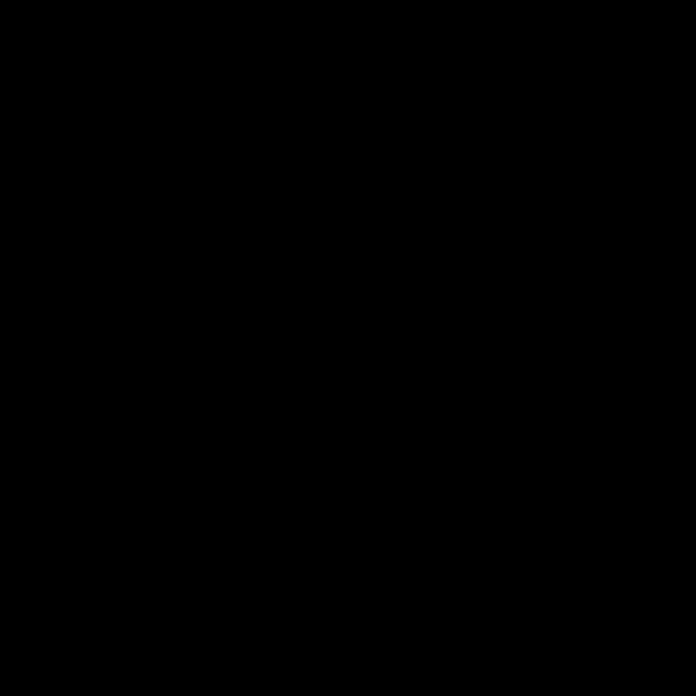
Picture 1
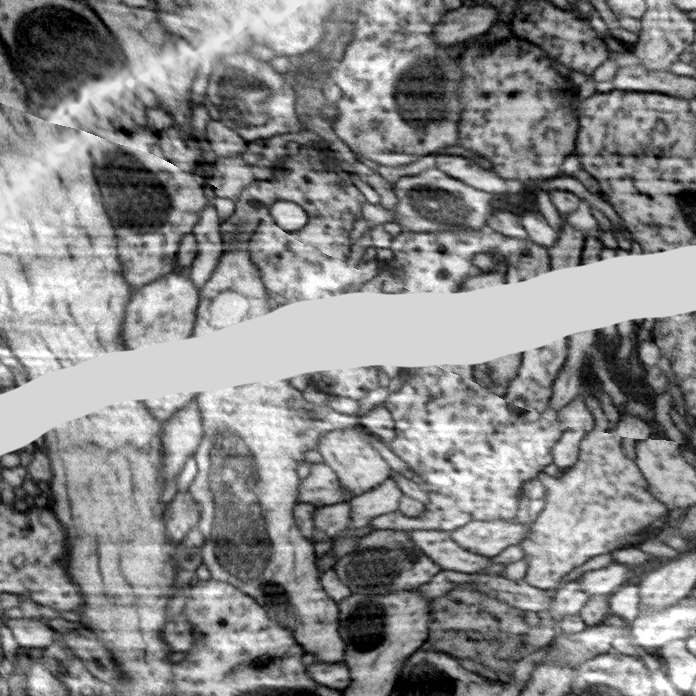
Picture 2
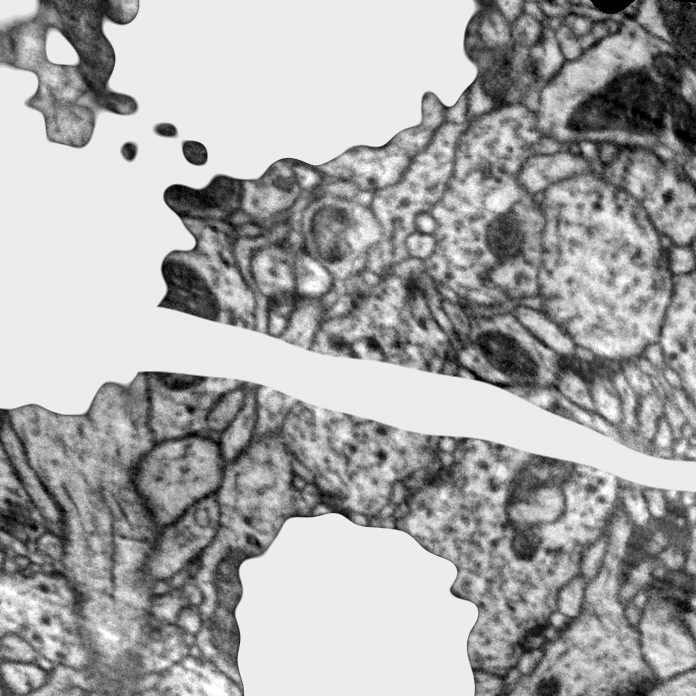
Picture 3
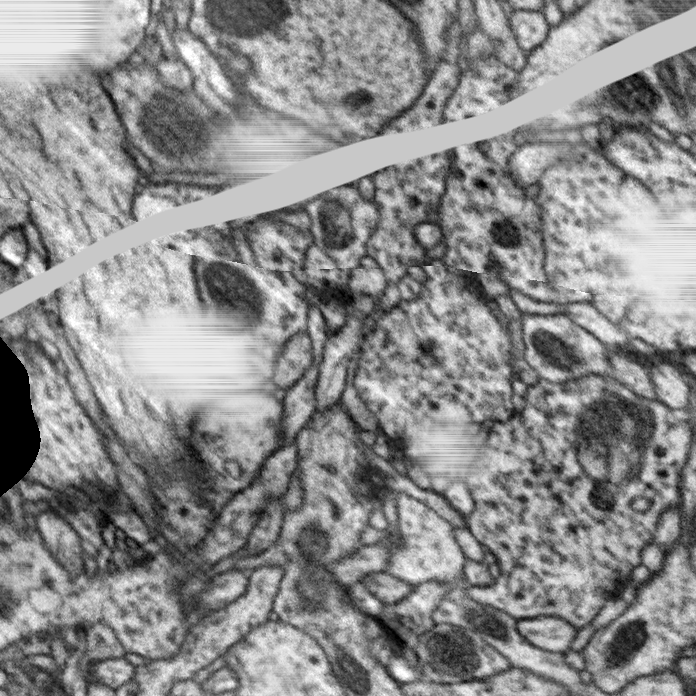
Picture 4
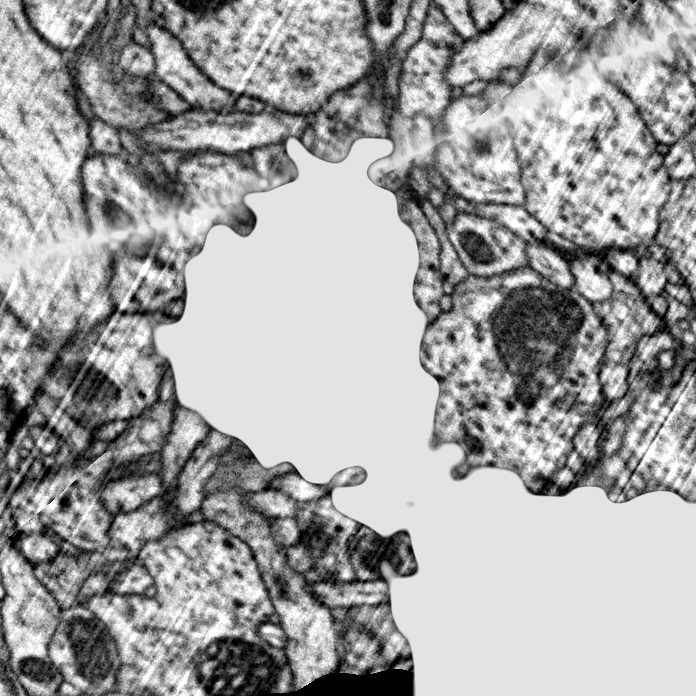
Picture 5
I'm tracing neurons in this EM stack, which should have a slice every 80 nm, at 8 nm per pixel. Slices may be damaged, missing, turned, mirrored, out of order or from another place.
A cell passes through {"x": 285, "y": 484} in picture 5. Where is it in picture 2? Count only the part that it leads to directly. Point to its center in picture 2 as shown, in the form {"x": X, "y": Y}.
{"x": 334, "y": 519}

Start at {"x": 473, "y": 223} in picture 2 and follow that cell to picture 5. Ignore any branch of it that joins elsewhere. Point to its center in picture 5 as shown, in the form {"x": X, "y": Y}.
{"x": 486, "y": 248}

